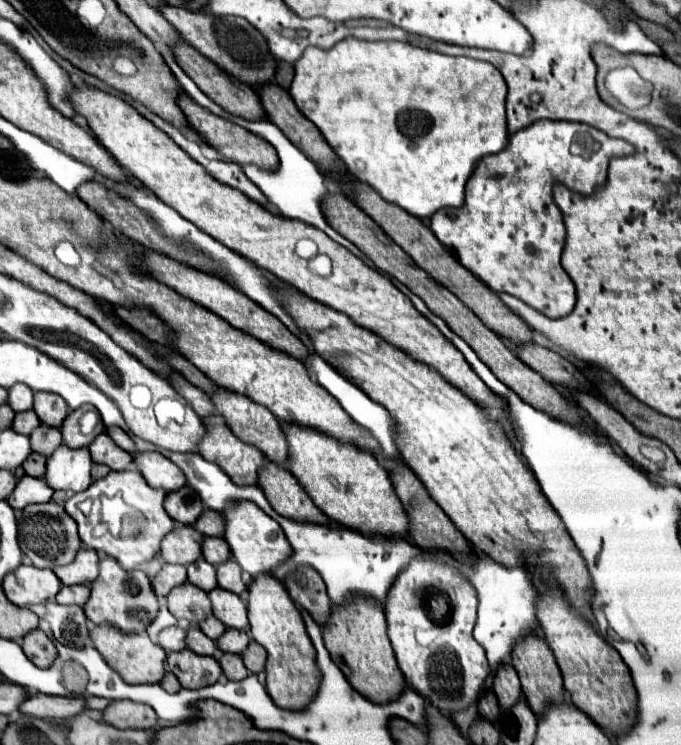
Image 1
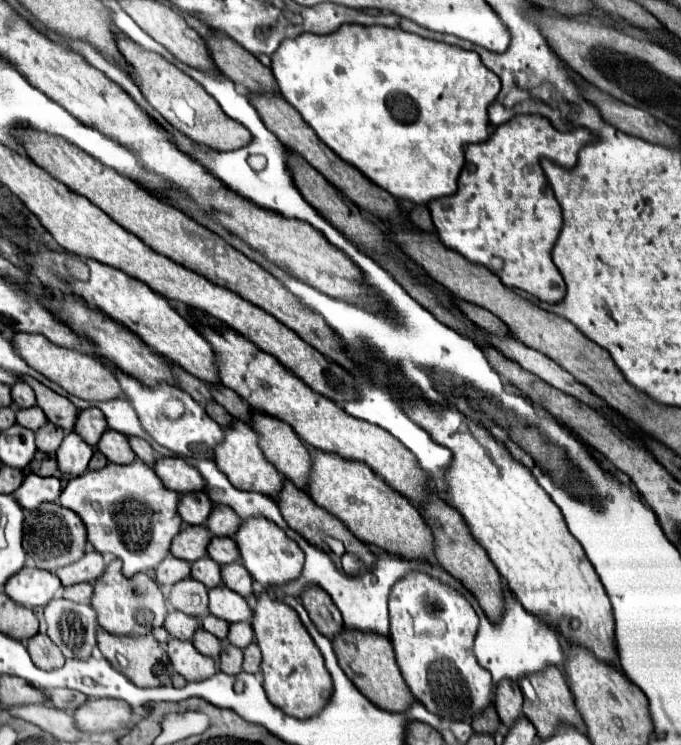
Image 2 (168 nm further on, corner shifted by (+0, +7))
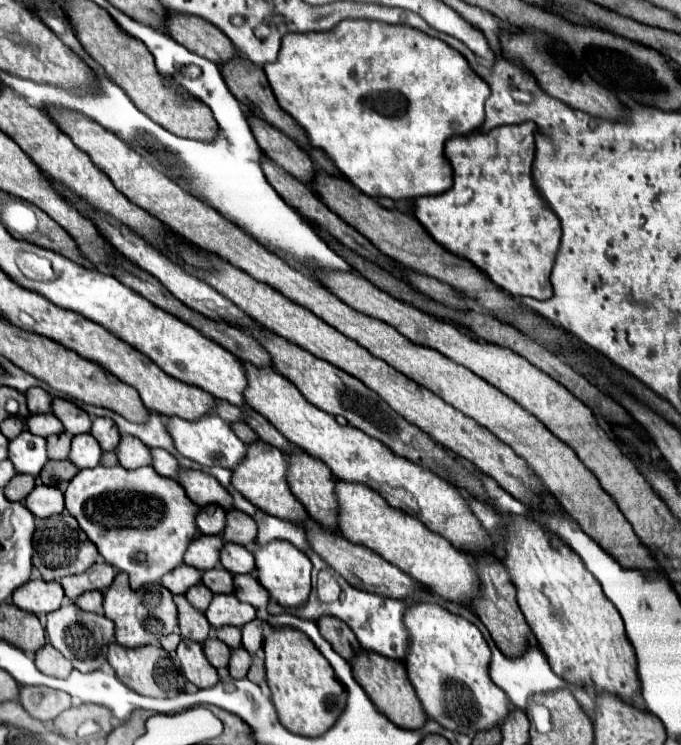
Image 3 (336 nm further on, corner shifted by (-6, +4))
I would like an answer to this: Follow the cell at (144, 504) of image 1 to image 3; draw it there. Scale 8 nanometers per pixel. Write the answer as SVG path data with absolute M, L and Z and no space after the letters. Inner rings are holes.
M98 465L94 469L80 469L78 475L68 483L64 497L66 511L80 523L82 531L98 547L98 553L106 559L106 563L130 575L132 589L140 589L146 583L158 583L162 575L182 565L184 551L198 533L196 515L202 507L188 499L184 487L176 479L158 475L150 465L134 471L128 471L120 465Z

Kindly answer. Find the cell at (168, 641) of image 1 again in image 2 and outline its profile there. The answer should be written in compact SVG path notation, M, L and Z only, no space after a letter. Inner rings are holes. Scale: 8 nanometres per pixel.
M176 610L168 614L164 622L164 628L168 630L168 634L178 640L192 640L192 634L196 632L198 626L200 626L198 618L186 616L184 612L176 612Z

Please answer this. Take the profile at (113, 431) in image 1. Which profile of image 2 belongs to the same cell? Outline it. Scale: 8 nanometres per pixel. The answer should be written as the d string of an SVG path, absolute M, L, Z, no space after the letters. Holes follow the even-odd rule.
M128 436L128 442L130 442L130 448L136 452L136 456L138 456L140 460L144 460L144 462L150 464L150 466L156 462L156 454L154 454L154 450L150 448L150 444L148 444L146 440L136 438L136 436Z

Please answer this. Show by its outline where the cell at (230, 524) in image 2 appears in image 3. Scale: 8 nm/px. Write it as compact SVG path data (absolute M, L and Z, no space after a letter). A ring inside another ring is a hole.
M230 509L226 513L226 529L222 539L228 543L250 545L256 541L256 523L250 519L250 515L244 515L238 509Z

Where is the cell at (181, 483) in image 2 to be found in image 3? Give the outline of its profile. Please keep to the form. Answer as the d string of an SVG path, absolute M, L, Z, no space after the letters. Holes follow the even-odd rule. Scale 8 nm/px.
M184 471L180 473L180 485L188 491L188 497L200 507L220 505L222 509L232 509L232 495L208 473L204 471Z

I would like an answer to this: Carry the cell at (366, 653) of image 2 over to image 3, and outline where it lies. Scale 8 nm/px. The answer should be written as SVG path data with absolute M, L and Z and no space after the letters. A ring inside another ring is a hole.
M362 651L350 661L350 665L352 665L354 679L368 693L368 697L378 707L378 711L382 715L386 715L396 727L400 727L400 729L420 729L420 727L424 727L428 717L426 717L424 709L422 709L420 699L416 697L416 691L414 691L410 679L408 679L408 675L406 675L404 663L382 657L378 653Z

